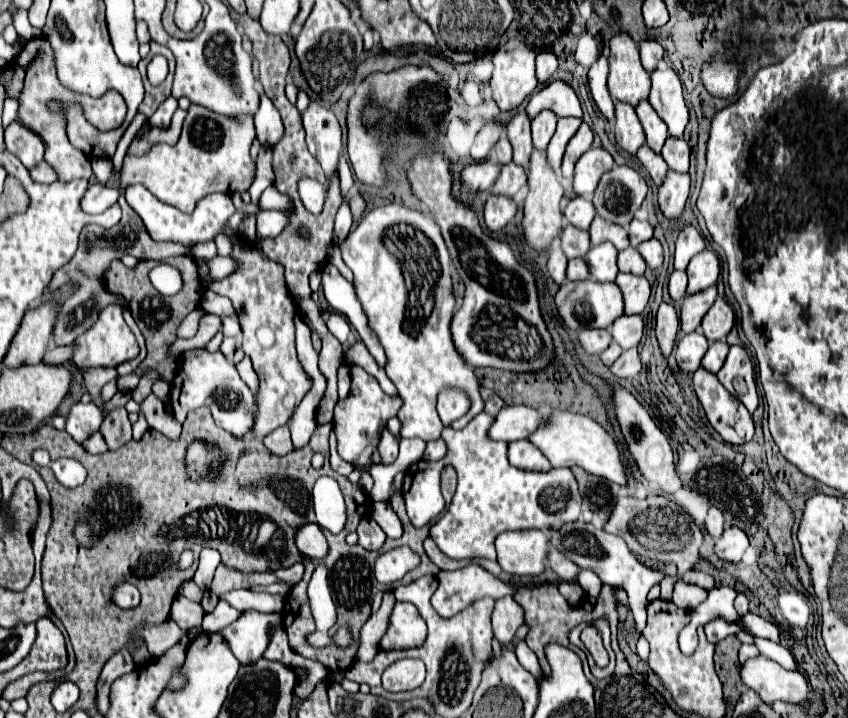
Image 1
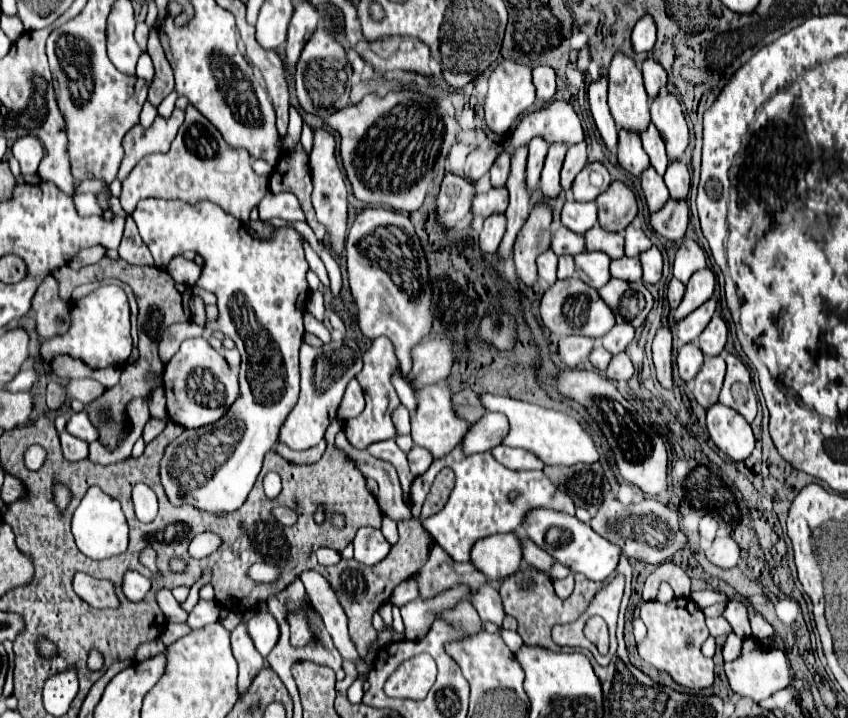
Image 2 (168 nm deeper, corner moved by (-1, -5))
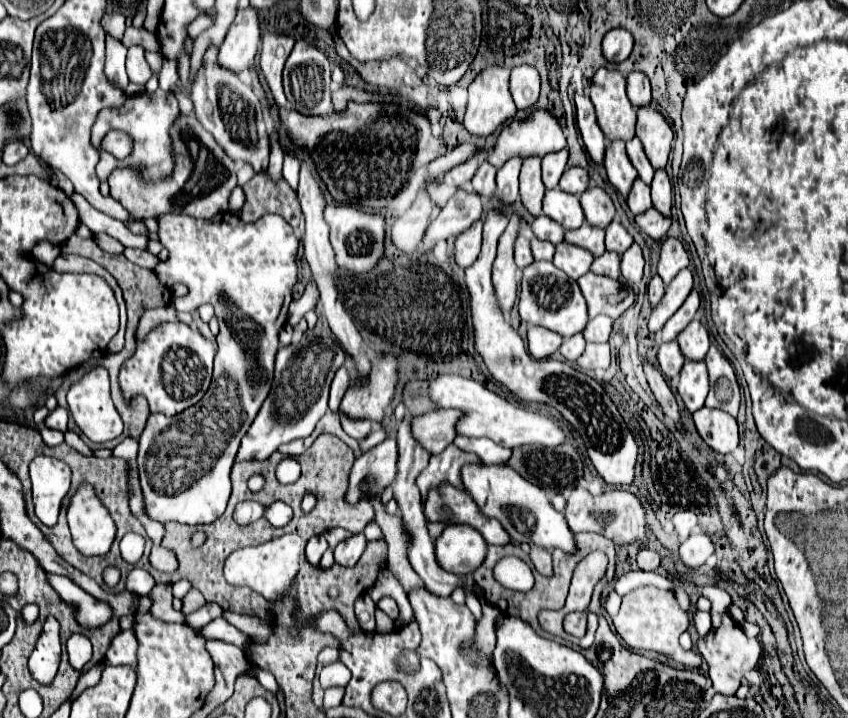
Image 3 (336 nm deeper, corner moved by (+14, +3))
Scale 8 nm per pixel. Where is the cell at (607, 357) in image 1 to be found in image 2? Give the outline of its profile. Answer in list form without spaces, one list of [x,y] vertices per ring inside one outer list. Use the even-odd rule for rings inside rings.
[[[600,339],[594,343],[594,349],[592,349],[592,353],[590,353],[590,363],[596,367],[596,369],[600,369],[600,371],[604,371],[606,367],[608,367],[608,363],[610,363],[610,359],[612,359],[612,355],[602,347],[602,343],[600,343]]]

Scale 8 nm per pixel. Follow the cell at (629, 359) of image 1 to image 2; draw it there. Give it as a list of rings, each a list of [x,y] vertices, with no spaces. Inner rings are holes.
[[[626,353],[614,355],[612,361],[610,361],[610,365],[608,365],[608,369],[606,369],[606,377],[610,381],[620,381],[620,379],[626,379],[628,381],[634,373],[636,373],[636,369],[634,369],[634,365],[628,359]]]

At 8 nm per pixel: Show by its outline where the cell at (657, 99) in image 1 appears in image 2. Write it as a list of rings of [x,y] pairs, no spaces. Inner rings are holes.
[[[662,91],[654,99],[650,113],[652,113],[652,123],[662,135],[662,141],[666,143],[668,159],[670,161],[682,159],[688,147],[688,125],[680,101],[674,95]]]

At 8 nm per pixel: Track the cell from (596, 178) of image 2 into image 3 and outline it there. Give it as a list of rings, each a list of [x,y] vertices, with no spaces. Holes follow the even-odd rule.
[[[569,167],[561,181],[559,181],[559,187],[567,193],[573,193],[573,195],[581,195],[587,187],[589,187],[589,175],[587,175],[587,169],[583,167]]]

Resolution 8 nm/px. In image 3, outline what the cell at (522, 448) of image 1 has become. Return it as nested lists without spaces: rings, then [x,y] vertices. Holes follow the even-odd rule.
[[[459,435],[453,443],[463,451],[479,455],[483,459],[483,463],[487,463],[487,465],[501,465],[501,463],[507,463],[511,457],[511,449],[501,447],[489,439],[471,439],[471,437]]]

